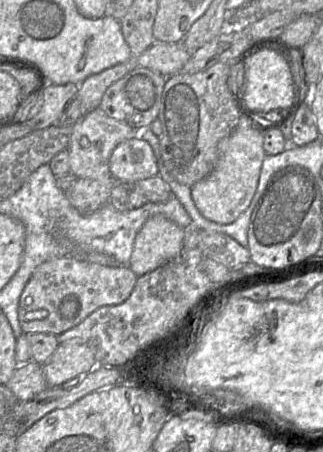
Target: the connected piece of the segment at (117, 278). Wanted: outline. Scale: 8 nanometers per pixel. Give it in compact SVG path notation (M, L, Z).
M77 250L71 255L49 259L35 269L20 296L18 318L22 331L60 335L98 308L126 301L137 278L128 265L111 267L88 262Z

